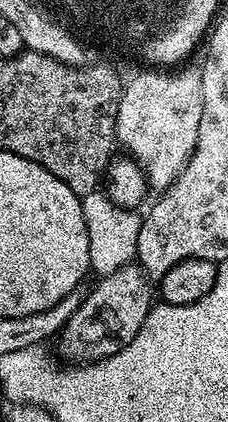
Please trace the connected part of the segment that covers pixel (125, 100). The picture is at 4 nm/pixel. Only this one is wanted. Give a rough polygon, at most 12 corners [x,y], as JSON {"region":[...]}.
{"region":[[200,67],[123,84],[116,142],[171,187],[202,125]]}

